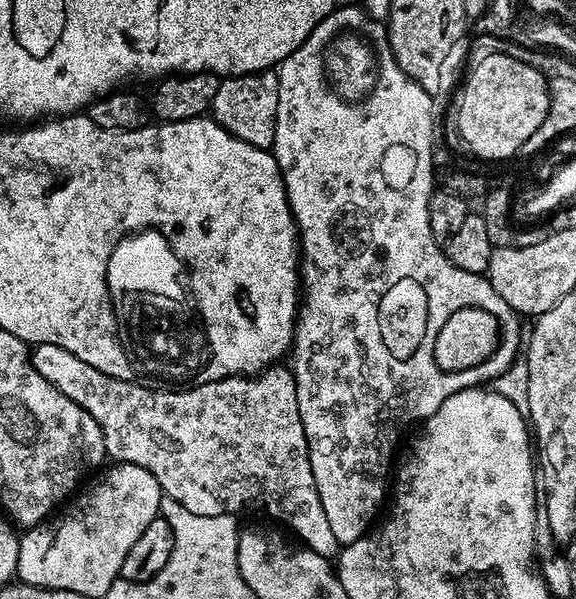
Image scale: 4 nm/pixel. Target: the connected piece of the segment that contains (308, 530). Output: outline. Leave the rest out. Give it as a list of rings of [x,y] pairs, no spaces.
[[[35,344],[31,356],[32,364],[42,377],[46,377],[46,381],[50,381],[50,385],[54,385],[62,393],[66,393],[66,397],[70,397],[70,401],[74,401],[82,409],[86,409],[86,413],[90,413],[90,417],[94,417],[94,421],[98,421],[104,434],[104,450],[115,462],[142,465],[142,469],[150,469],[150,473],[154,473],[154,477],[158,481],[161,492],[167,498],[178,501],[184,509],[190,509],[190,513],[198,513],[202,517],[218,517],[219,515],[240,517],[243,516],[243,511],[261,511],[262,514],[277,519],[277,521],[272,520],[277,524],[285,523],[285,525],[280,525],[287,528],[305,547],[314,549],[314,553],[318,553],[323,559],[332,561],[339,556],[342,545],[338,541],[338,537],[334,537],[334,532],[330,530],[330,525],[326,521],[326,513],[322,510],[322,501],[318,497],[318,485],[314,485],[314,473],[310,469],[310,457],[308,456],[306,429],[302,425],[302,413],[298,413],[296,379],[287,366],[273,365],[254,375],[231,375],[222,381],[197,383],[196,386],[187,389],[157,389],[152,385],[131,383],[130,381],[122,381],[118,377],[110,377],[106,373],[94,369],[94,365],[80,361],[74,353],[62,349],[62,345]]]

